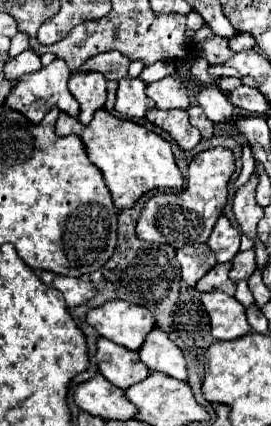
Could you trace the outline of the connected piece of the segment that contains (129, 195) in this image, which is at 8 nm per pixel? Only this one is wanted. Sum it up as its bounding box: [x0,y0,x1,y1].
[56,109,184,209]

